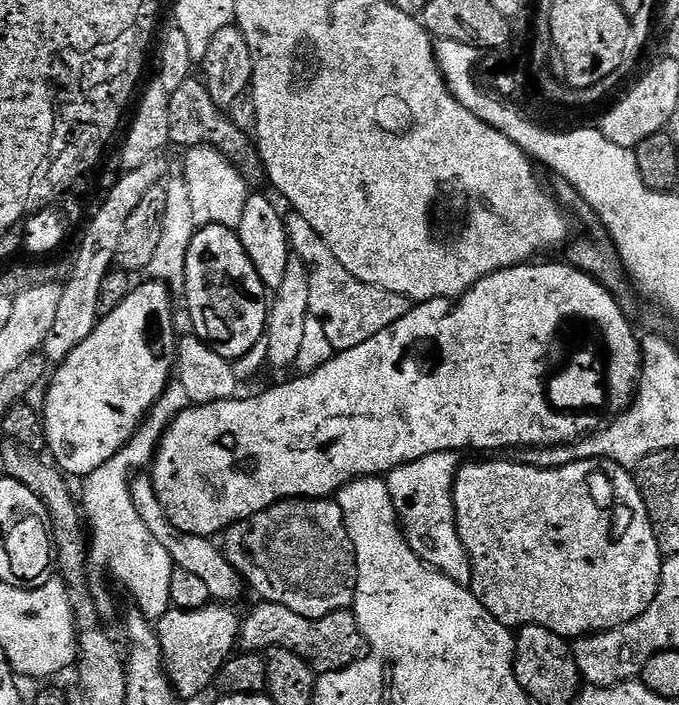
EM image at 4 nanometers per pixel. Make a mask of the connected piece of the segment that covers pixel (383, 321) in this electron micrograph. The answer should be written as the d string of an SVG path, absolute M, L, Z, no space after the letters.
M295 214L286 220L288 242L295 259L300 260L307 269L309 280L309 313L311 319L320 323L330 338L330 346L336 352L345 352L354 346L362 346L374 334L382 334L398 318L402 318L410 307L410 301L402 294L394 294L390 290L382 290L378 286L362 283L358 278L350 275L334 258L334 254L322 242L322 238L306 222L306 218Z

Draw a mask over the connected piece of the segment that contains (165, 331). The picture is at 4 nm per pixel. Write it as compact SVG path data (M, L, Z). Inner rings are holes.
M164 282L147 283L137 283L116 310L103 317L96 329L61 364L55 365L56 373L44 396L43 435L47 455L54 461L55 467L69 477L89 476L102 466L102 462L114 458L114 454L118 454L118 450L132 439L173 375L178 332L172 329L172 304L168 301L170 288ZM155 324L156 344L152 341Z

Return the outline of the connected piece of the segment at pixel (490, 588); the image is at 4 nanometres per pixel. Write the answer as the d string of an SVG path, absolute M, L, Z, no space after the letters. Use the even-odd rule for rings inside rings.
M480 458L477 464L461 463L452 482L456 529L472 563L470 587L490 615L498 618L498 622L505 624L509 630L519 630L533 624L565 638L587 638L626 626L626 622L634 622L634 618L648 609L660 585L662 553L648 517L646 502L638 490L635 475L629 469L615 464L613 460L575 460L573 464L564 464L560 468L538 468L527 462L515 464L512 460L492 459L496 458Z

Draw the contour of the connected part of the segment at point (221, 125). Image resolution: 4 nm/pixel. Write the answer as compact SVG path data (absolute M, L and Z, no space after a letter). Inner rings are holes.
M190 76L176 88L174 93L169 95L167 108L168 141L172 146L182 146L181 148L186 150L194 147L214 148L240 171L240 175L246 181L254 182L258 178L261 179L260 154L256 151L251 135L249 133L247 135L225 116L227 116L225 111L210 98L207 85Z

